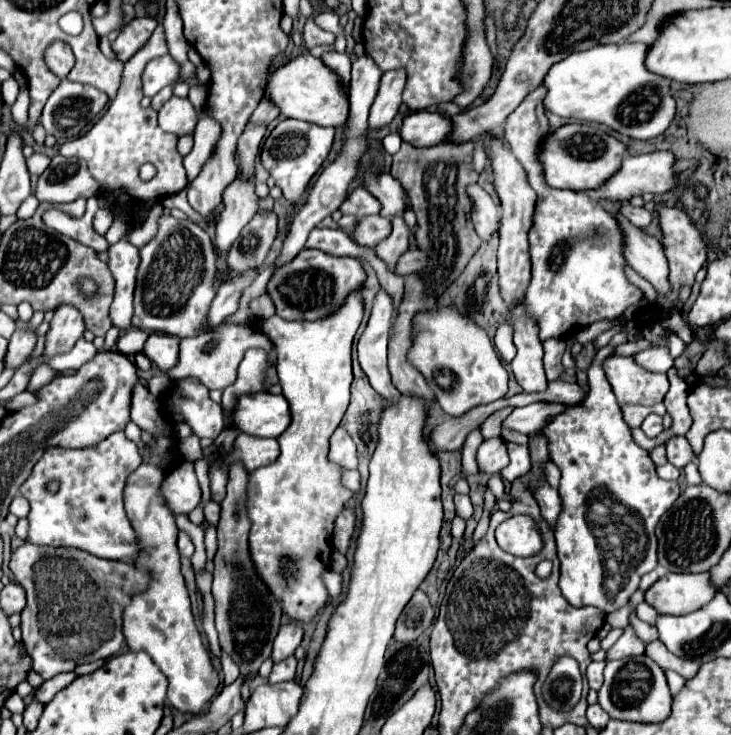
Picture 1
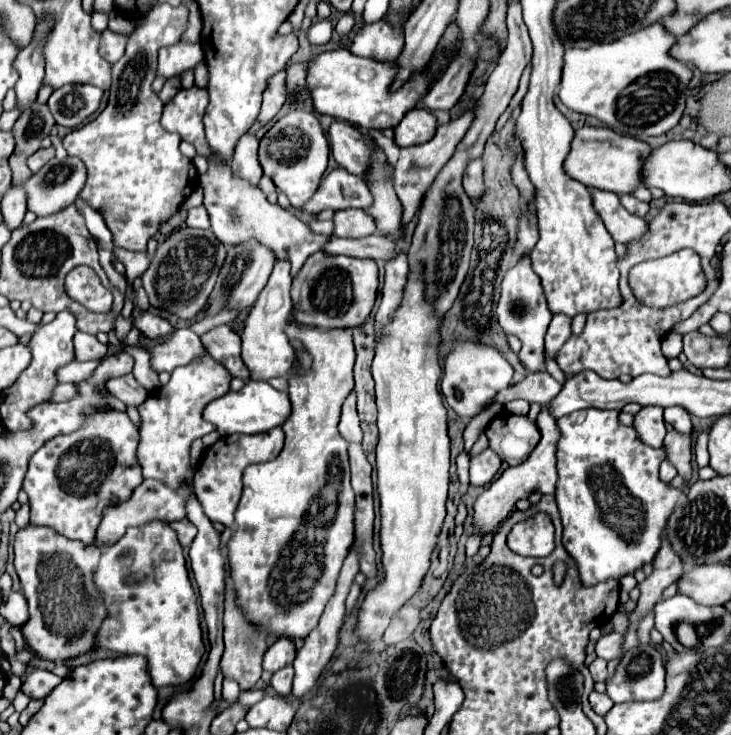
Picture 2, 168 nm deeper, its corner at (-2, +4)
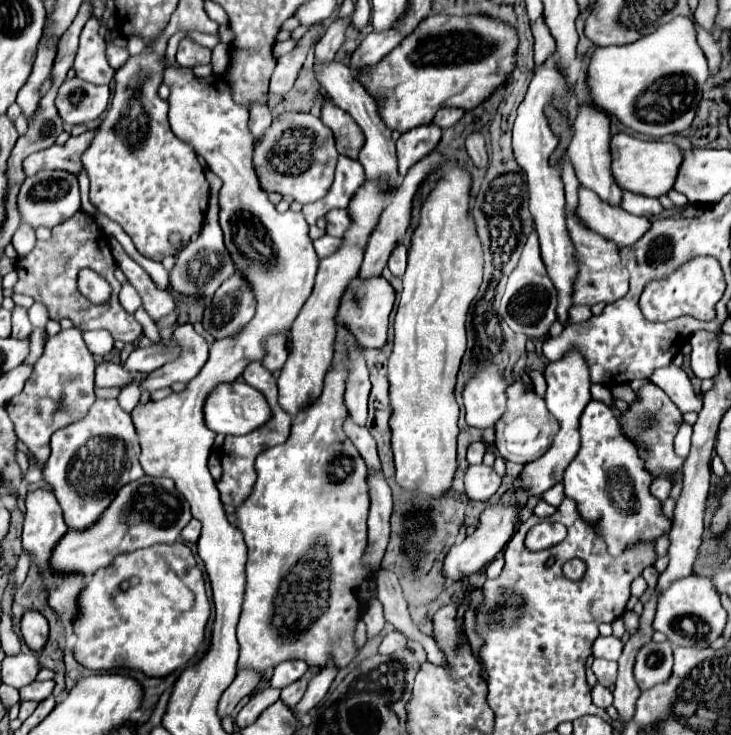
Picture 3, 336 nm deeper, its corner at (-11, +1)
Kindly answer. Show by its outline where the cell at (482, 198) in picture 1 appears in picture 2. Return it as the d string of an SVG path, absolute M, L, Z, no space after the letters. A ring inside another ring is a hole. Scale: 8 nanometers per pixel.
M478 158L478 160L472 160L464 170L464 190L474 202L478 202L478 196L482 196L482 188L484 188L482 160Z

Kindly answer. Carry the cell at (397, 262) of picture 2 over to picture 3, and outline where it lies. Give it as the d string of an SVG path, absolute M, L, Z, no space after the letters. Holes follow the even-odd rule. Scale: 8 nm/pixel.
M399 243L389 257L389 269L395 277L403 277L405 267L407 267L407 247L403 243Z

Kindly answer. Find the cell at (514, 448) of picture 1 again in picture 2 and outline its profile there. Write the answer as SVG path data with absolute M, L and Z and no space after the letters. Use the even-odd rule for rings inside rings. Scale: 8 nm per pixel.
M500 412L486 428L490 448L510 466L524 462L540 440L536 422L528 416Z

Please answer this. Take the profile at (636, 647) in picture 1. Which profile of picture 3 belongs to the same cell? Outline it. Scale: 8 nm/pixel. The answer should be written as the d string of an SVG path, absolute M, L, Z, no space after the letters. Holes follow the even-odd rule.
M613 635L599 637L593 643L593 655L609 659L609 661L617 661L619 655L621 655L621 649L623 649L623 641L617 639L617 637L613 637Z

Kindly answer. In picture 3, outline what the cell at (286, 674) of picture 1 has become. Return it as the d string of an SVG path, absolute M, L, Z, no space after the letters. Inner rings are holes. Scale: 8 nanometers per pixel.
M303 677L303 679L297 679L295 683L287 685L287 687L281 691L281 701L283 701L287 707L295 707L295 705L301 701L301 697L303 697L305 687L307 687L305 677Z

